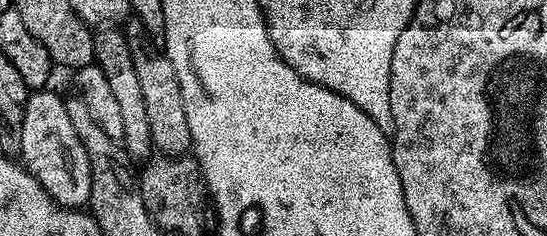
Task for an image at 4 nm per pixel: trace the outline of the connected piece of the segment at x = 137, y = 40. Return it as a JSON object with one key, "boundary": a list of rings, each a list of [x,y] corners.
{"boundary":[[[131,17],[126,20],[125,34],[129,53],[133,53],[133,70],[137,73],[137,82],[141,85],[141,94],[145,97],[145,113],[149,117],[151,146],[159,155],[185,155],[192,150],[189,133],[189,117],[185,117],[185,101],[181,97],[181,85],[177,73],[156,40],[152,39],[147,27],[141,21]]]}

